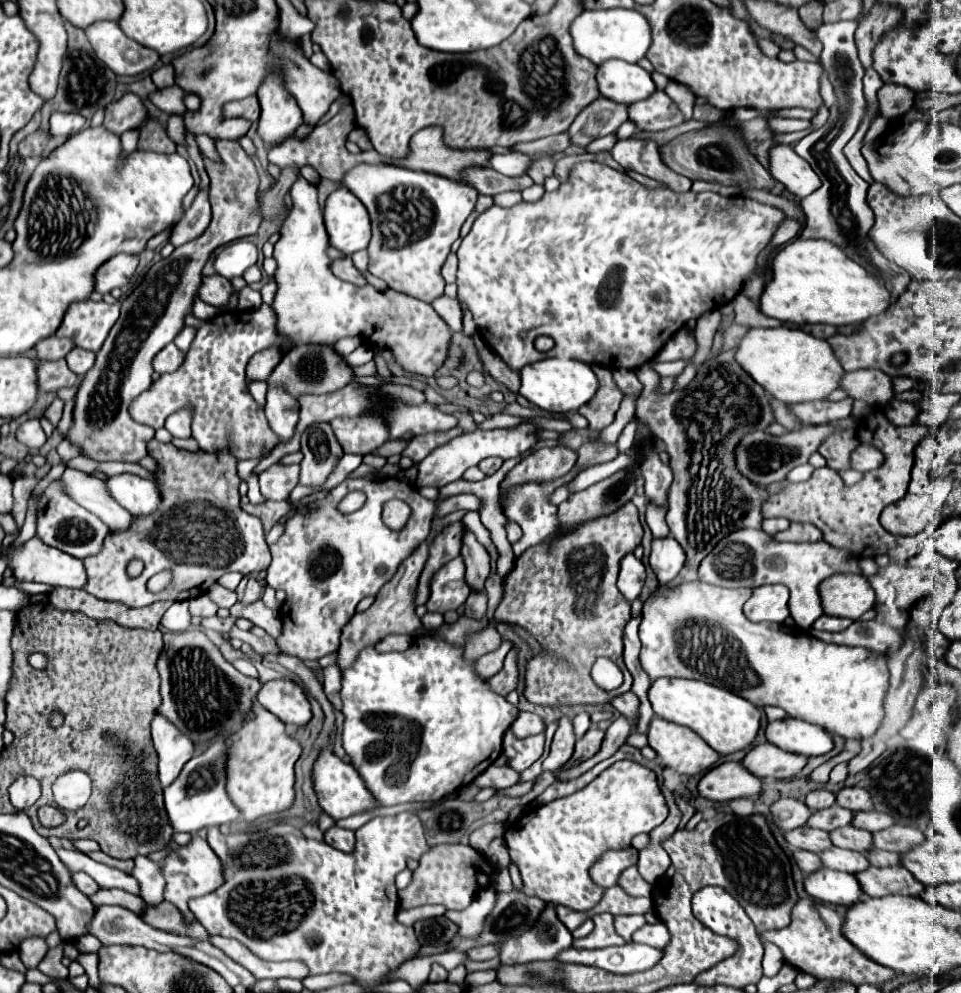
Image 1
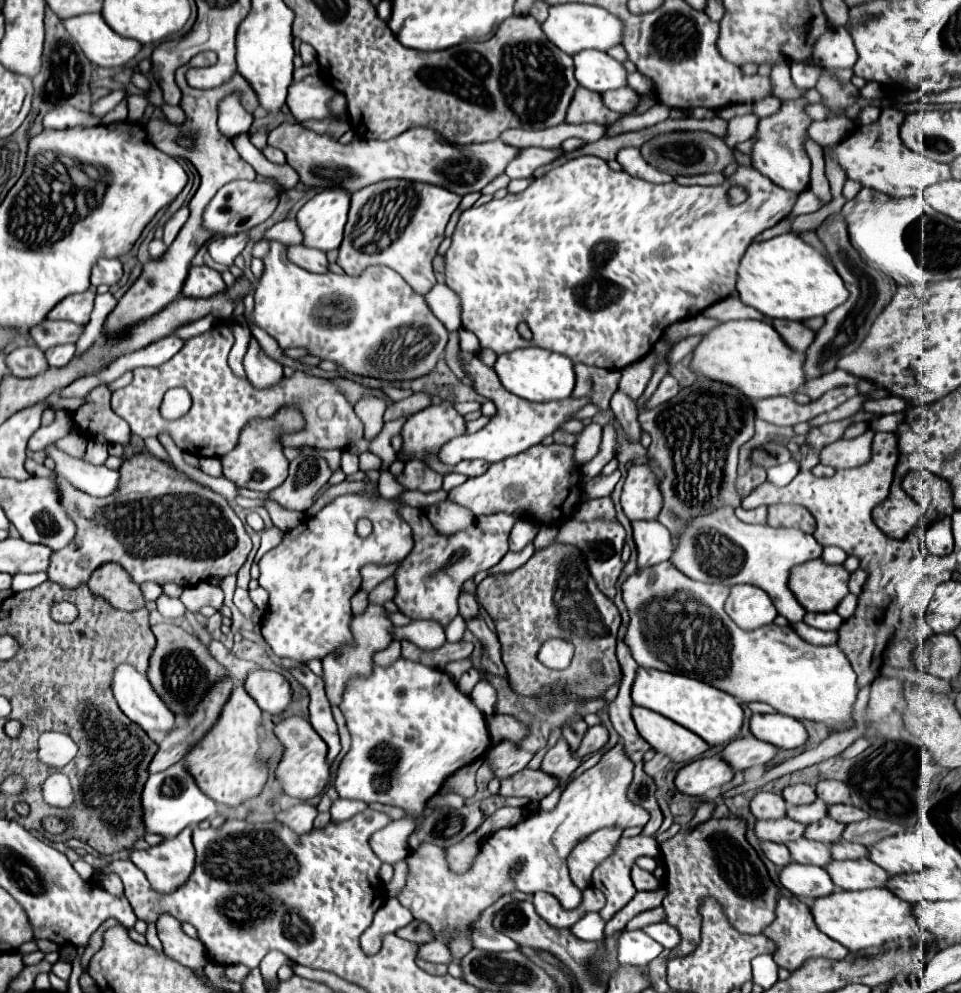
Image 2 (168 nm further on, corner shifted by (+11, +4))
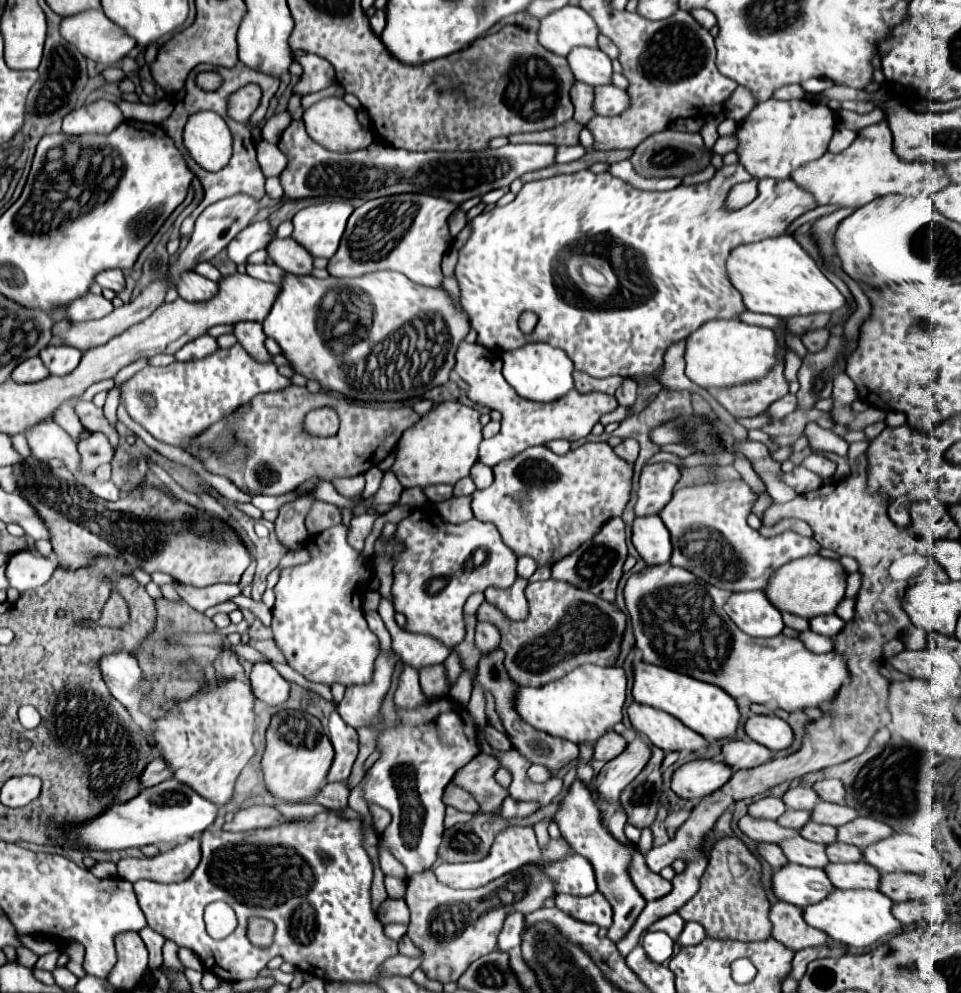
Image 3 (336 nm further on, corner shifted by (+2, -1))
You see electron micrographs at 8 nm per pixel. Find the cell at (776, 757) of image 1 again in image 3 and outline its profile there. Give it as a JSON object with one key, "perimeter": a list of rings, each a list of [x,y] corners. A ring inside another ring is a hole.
{"perimeter":[[[727,740],[721,748],[721,754],[723,754],[723,762],[733,770],[753,768],[773,758],[773,752],[769,748],[759,746],[751,740]]]}

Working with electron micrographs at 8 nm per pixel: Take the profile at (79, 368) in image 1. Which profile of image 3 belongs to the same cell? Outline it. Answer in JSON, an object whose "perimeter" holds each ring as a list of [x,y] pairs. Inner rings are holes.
{"perimeter":[[[49,344],[39,352],[39,358],[43,360],[43,364],[49,368],[53,376],[65,376],[77,368],[81,360],[81,350],[65,344],[59,344],[59,346]]]}

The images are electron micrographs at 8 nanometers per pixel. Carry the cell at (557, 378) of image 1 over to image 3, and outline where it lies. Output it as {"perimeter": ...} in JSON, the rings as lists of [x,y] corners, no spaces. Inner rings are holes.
{"perimeter":[[[533,342],[521,346],[521,350],[509,350],[501,354],[503,360],[503,376],[515,388],[515,392],[523,398],[535,402],[551,402],[561,398],[573,386],[573,362],[563,350],[557,350],[545,342]]]}

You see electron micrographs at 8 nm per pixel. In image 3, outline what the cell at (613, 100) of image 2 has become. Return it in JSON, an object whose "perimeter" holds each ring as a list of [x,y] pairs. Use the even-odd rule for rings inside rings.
{"perimeter":[[[607,84],[607,86],[595,86],[595,98],[593,98],[593,110],[599,116],[617,116],[629,106],[629,98],[625,90]]]}

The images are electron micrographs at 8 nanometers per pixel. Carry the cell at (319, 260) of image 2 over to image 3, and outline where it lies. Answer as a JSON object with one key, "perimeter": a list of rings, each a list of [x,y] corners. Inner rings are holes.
{"perimeter":[[[273,238],[267,246],[267,258],[271,258],[275,266],[295,276],[311,274],[313,270],[311,254],[301,244],[297,244],[293,238],[283,238],[283,240]]]}

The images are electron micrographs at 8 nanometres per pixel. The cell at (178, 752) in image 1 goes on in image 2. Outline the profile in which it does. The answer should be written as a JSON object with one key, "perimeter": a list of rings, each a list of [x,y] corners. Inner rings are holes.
{"perimeter":[[[120,665],[116,669],[112,691],[124,715],[130,721],[138,723],[146,733],[168,733],[174,729],[176,723],[172,711],[154,693],[150,681],[144,675],[140,675],[134,667]]]}

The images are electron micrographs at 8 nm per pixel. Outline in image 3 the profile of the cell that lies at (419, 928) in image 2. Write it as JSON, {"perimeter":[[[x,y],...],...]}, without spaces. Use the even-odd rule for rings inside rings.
{"perimeter":[[[407,934],[399,940],[399,952],[401,952],[403,956],[409,956],[409,958],[417,958],[417,956],[421,956],[421,952],[415,948],[415,944],[411,942],[411,938],[409,938]]]}

